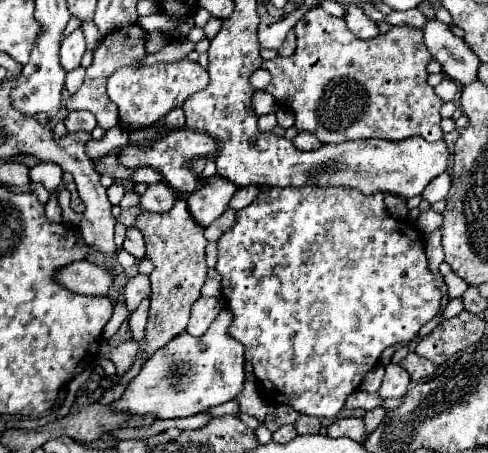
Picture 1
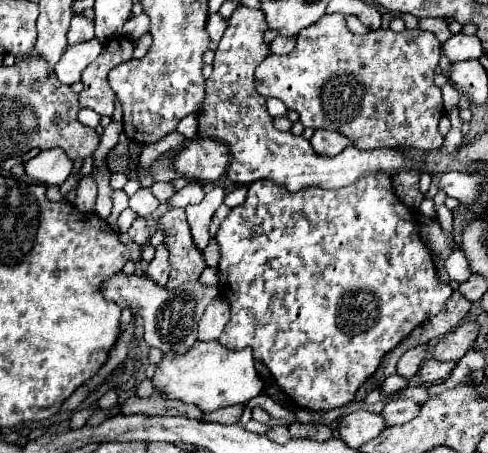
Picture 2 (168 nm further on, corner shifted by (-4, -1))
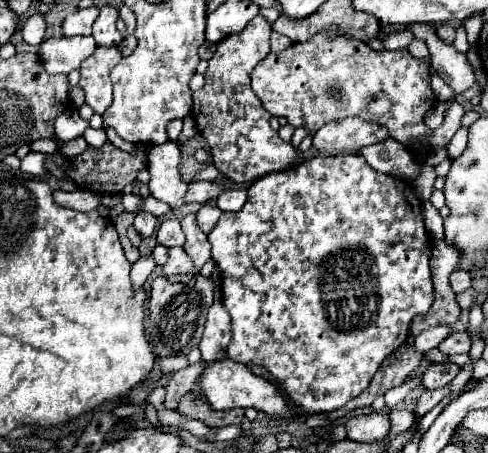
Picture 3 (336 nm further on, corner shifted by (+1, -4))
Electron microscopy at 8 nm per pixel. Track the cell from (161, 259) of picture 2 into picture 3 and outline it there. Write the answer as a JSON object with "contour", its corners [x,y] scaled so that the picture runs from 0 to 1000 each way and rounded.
{"contour":[[[346,547],[346,574],[334,587],[334,605],[338,609],[355,609],[355,605],[404,609],[408,596],[395,587],[395,574],[387,565],[379,565],[375,547]]]}

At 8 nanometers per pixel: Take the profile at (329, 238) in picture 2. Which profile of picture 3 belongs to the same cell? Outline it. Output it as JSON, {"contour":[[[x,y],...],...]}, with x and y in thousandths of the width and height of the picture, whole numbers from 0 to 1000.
{"contour":[[[650,340],[600,366],[592,384],[547,384],[543,393],[527,393],[527,402],[506,415],[506,446],[498,464],[457,468],[445,499],[428,517],[428,534],[436,543],[436,574],[457,605],[457,675],[473,693],[477,715],[477,746],[465,768],[469,790],[490,804],[523,804],[551,817],[621,909],[678,909],[732,879],[756,852],[781,799],[834,751],[842,702],[871,693],[887,671],[887,627],[879,596],[883,525],[867,494],[863,442],[838,402],[764,375],[740,340]]]}

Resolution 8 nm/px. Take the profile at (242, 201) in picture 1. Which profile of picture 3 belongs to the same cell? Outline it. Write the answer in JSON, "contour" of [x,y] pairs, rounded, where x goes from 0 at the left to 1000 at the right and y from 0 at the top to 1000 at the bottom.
{"contour":[[[477,415],[477,419],[461,419],[449,437],[445,437],[445,455],[457,468],[486,468],[498,459],[498,450],[506,446],[506,424],[498,415]]]}

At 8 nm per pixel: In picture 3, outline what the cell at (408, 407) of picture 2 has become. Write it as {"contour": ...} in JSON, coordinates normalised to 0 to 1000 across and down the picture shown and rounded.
{"contour":[[[912,852],[912,857],[895,857],[895,861],[871,861],[867,874],[855,883],[855,901],[850,901],[850,914],[855,918],[867,918],[875,909],[883,909],[904,883],[912,883],[916,874],[924,874],[924,861]]]}

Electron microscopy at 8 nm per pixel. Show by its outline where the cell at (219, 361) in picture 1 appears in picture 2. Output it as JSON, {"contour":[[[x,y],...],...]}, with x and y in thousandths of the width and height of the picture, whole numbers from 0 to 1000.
{"contour":[[[426,753],[422,762],[389,766],[381,779],[336,784],[311,832],[320,868],[344,881],[365,881],[402,894],[410,907],[430,912],[471,894],[496,894],[508,881],[537,868],[537,841],[520,815],[520,792],[512,770],[471,775],[451,762],[451,753]]]}

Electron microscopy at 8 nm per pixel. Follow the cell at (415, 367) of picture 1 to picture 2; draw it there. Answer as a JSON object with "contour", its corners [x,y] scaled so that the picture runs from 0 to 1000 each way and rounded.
{"contour":[[[873,792],[857,819],[857,837],[865,850],[898,845],[898,841],[914,837],[930,810],[934,810],[934,801],[906,801],[893,792]]]}

